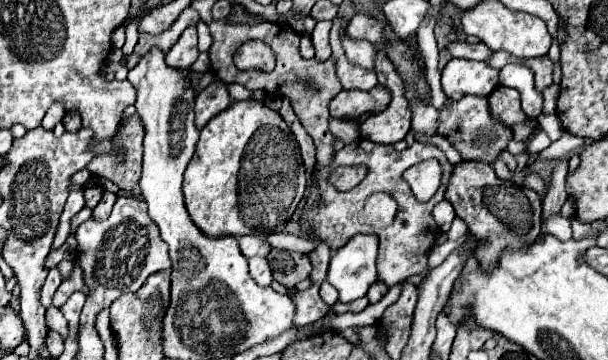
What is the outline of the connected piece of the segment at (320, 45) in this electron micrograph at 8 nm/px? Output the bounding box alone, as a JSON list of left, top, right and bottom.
[310,21,332,59]

